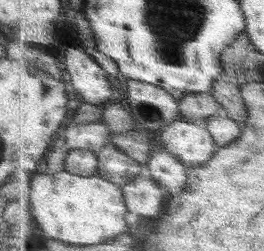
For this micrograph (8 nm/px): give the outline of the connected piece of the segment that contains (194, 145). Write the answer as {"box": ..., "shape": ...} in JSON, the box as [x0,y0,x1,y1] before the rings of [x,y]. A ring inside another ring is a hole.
{"box":[161,118,217,168],"shape":[[[183,118],[170,124],[161,134],[161,147],[177,156],[190,168],[212,160],[217,141],[204,123]]]}

